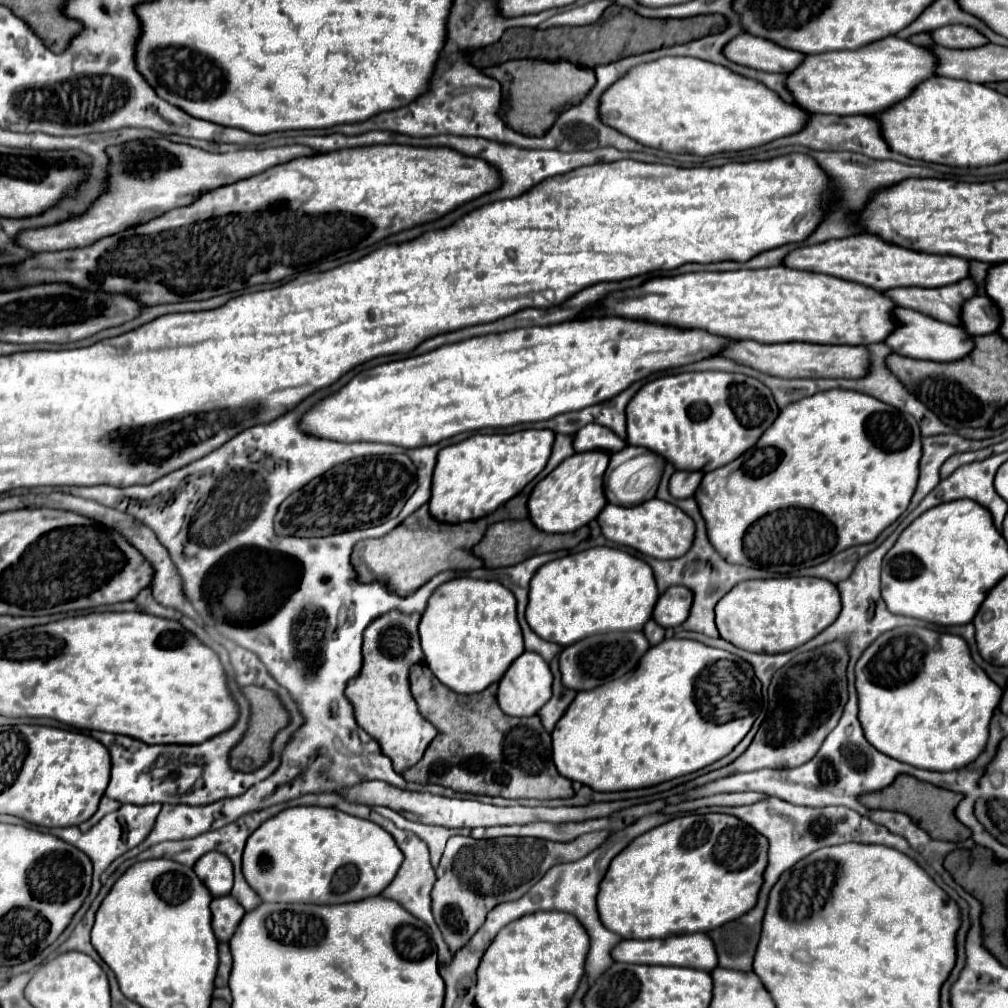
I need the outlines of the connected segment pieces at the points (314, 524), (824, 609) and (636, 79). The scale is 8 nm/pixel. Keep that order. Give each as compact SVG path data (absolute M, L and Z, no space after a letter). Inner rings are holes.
M392 454L392 456L366 456L354 458L344 464L330 468L326 474L308 482L302 490L292 492L278 508L274 516L274 528L280 536L300 536L300 538L314 538L314 536L330 536L348 530L362 530L384 524L386 520L394 518L404 502L416 490L416 466L406 454Z
M772 578L736 584L716 608L718 632L724 640L750 652L778 654L794 650L828 628L840 614L840 592L822 578Z
M662 58L650 64L632 68L624 80L618 80L606 96L602 96L602 120L620 128L622 134L638 140L644 146L662 148L676 154L710 156L718 152L738 152L768 144L772 140L792 136L806 128L810 114L794 102L784 102L774 90L758 80L740 76L726 66L706 62L700 58Z

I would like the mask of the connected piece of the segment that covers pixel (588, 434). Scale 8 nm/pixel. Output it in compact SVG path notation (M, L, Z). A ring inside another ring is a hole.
M588 424L582 430L576 432L572 442L576 452L588 452L588 450L604 450L604 452L618 452L626 446L626 442L608 428L602 428L600 424Z

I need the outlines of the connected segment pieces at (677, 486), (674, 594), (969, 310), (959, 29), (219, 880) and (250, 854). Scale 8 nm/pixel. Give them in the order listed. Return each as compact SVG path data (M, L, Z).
M674 472L668 484L668 490L674 498L690 498L694 496L702 476L704 476L702 472Z
M670 586L658 600L656 608L654 608L654 620L662 626L662 628L674 628L680 626L692 608L692 592L686 586Z
M974 296L962 304L960 326L970 336L982 336L996 332L1000 326L1000 312L988 296Z
M942 26L938 30L932 32L932 38L936 44L944 46L944 48L954 48L954 50L962 50L962 48L978 48L988 44L988 38L982 36L976 28L970 26Z
M210 852L194 866L196 876L206 884L212 896L226 896L232 890L232 864L226 856Z
M320 806L286 808L278 816L268 818L246 842L242 870L246 882L264 902L284 904L346 904L368 896L378 896L402 866L402 852L394 838L378 824L364 818Z

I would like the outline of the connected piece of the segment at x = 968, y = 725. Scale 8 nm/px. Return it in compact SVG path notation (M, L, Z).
M920 626L896 628L878 636L856 664L856 690L860 702L858 718L868 742L894 760L936 772L964 768L984 752L990 720L1002 698L1002 690L972 660L964 638L954 634L940 636L940 632Z

